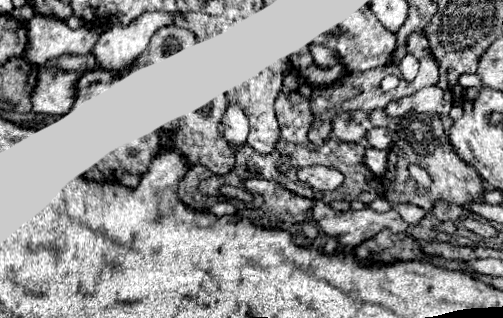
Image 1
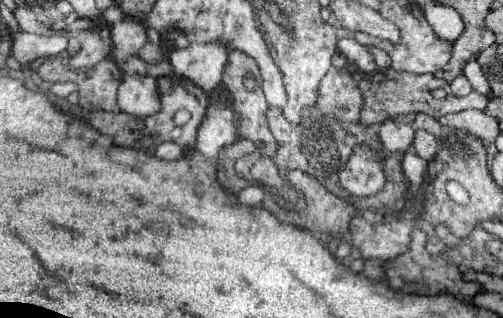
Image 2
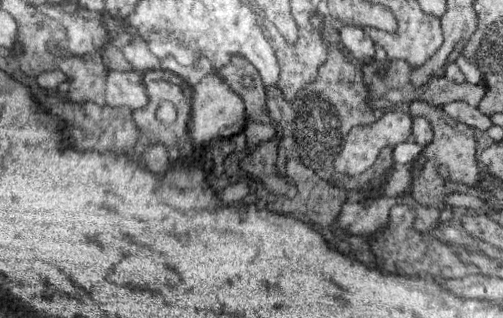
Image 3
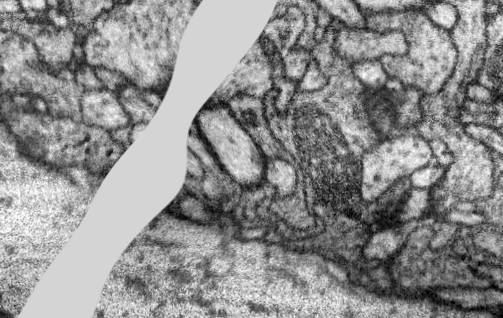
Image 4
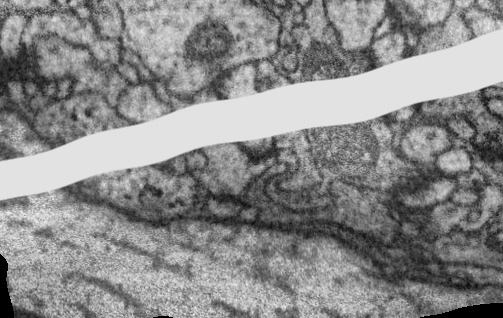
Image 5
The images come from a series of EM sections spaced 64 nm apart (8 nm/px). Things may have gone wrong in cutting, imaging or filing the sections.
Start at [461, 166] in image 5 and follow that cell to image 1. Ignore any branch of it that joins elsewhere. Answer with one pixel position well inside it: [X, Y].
[376, 159]

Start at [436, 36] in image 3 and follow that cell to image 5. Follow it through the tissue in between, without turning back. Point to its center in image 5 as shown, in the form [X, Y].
[423, 4]

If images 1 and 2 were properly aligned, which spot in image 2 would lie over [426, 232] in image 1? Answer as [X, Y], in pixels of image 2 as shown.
[461, 257]

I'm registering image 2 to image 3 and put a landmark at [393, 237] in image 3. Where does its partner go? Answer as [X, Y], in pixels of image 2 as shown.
[407, 260]

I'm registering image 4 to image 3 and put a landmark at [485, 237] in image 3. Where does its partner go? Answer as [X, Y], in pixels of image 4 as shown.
[498, 250]

